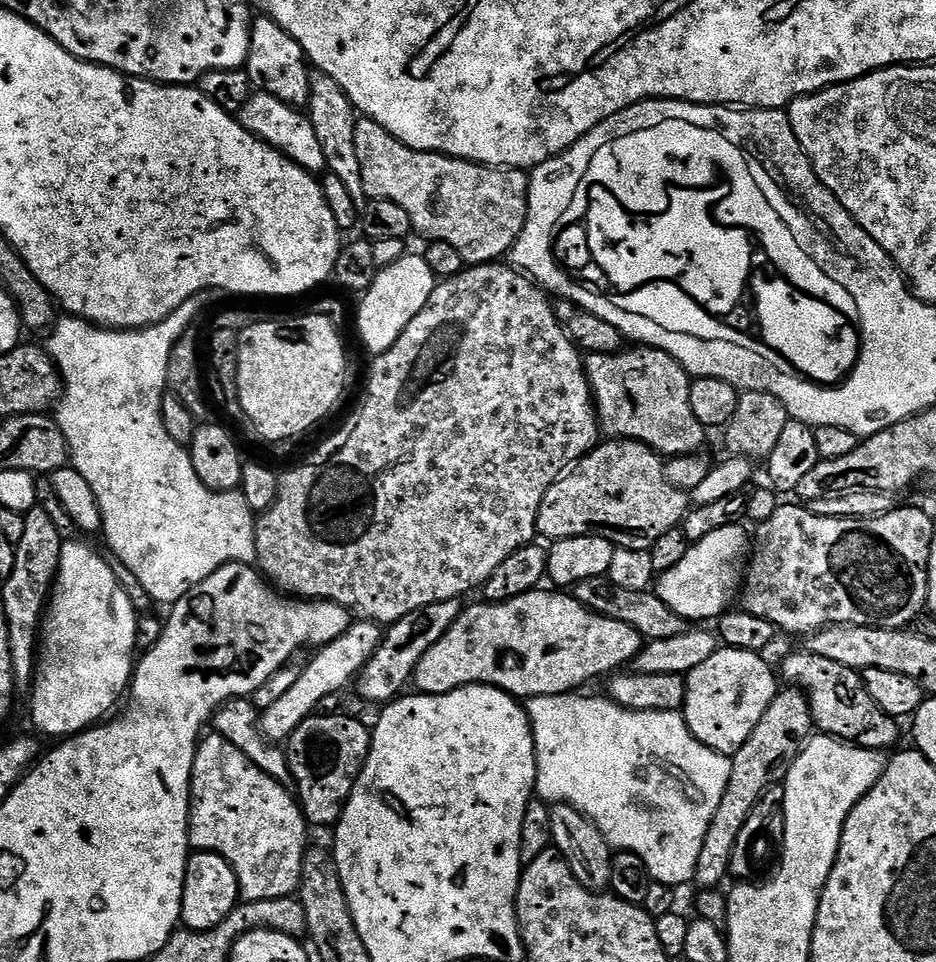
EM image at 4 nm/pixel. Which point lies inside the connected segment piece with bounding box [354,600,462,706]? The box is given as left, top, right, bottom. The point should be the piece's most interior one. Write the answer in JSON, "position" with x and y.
{"position":[391,667]}

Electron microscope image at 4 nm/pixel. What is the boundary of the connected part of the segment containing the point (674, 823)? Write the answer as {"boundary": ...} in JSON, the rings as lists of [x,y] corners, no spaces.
{"boundary":[[[569,694],[566,696],[534,696],[527,701],[526,711],[528,720],[532,724],[532,737],[536,747],[536,790],[535,795],[539,799],[553,804],[569,804],[574,806],[606,838],[606,842],[616,852],[633,852],[646,862],[646,870],[652,875],[653,881],[658,884],[670,884],[679,886],[687,880],[691,881],[696,875],[698,866],[698,854],[702,854],[702,838],[706,838],[706,830],[709,822],[714,818],[714,810],[718,810],[718,802],[722,802],[722,794],[726,794],[726,786],[730,782],[730,770],[732,762],[729,757],[710,750],[710,746],[702,746],[694,734],[686,726],[683,715],[680,712],[635,712],[629,708],[623,708],[613,700],[600,696],[580,696],[584,694]]]}

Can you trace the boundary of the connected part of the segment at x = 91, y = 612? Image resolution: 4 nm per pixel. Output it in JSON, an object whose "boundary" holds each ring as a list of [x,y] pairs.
{"boundary":[[[72,538],[67,542],[61,543],[60,546],[60,570],[56,573],[56,583],[52,586],[52,591],[48,598],[48,607],[44,610],[42,623],[40,626],[40,634],[38,637],[38,667],[34,677],[34,683],[30,689],[32,695],[32,724],[44,736],[60,736],[56,738],[67,738],[75,736],[77,732],[83,732],[95,725],[97,722],[103,721],[109,715],[108,711],[115,706],[120,700],[120,695],[125,695],[126,689],[129,687],[130,681],[134,675],[134,656],[132,660],[132,652],[137,651],[136,646],[136,622],[138,613],[134,610],[134,606],[130,602],[130,598],[126,594],[126,590],[122,590],[122,586],[118,582],[118,578],[112,572],[112,565],[106,559],[103,560],[94,549],[88,544],[83,544],[80,538]]]}

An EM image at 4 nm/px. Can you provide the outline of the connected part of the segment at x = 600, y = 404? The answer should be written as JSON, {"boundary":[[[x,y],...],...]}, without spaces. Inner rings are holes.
{"boundary":[[[630,348],[608,354],[594,352],[584,362],[603,435],[617,440],[637,440],[664,458],[699,453],[706,430],[694,418],[694,409],[690,407],[692,380],[688,371],[673,356],[657,348]]]}

